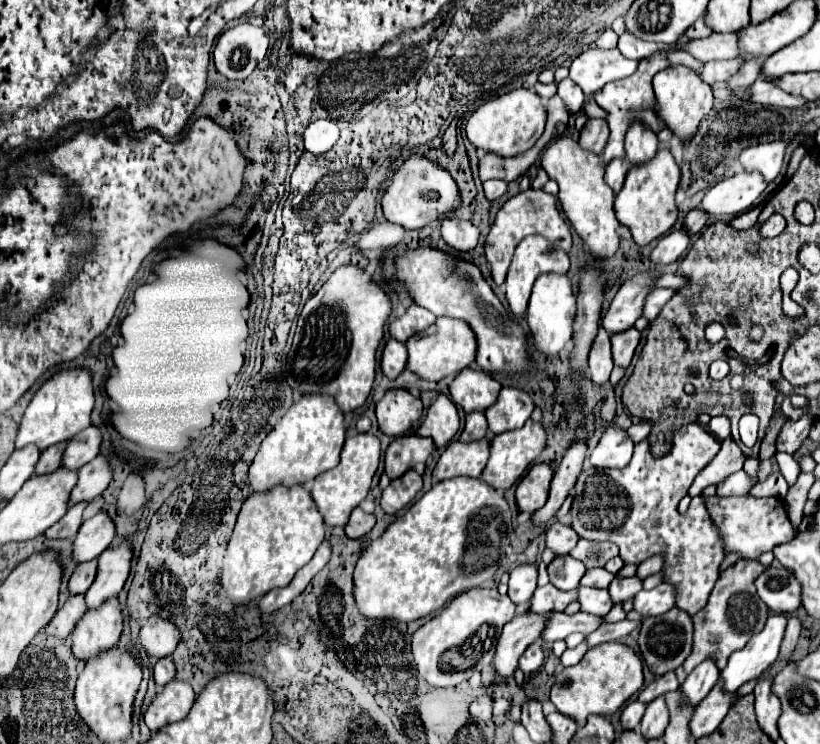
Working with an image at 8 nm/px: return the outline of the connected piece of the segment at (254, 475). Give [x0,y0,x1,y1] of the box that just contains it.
[250,396,344,492]

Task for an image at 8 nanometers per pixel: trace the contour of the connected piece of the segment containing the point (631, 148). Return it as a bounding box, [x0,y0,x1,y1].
[624,122,658,166]

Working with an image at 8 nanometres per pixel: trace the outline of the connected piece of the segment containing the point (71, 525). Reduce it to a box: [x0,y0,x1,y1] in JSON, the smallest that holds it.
[46,502,88,540]

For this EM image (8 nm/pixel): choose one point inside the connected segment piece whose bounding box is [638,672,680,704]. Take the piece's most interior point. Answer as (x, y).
(662, 684)

